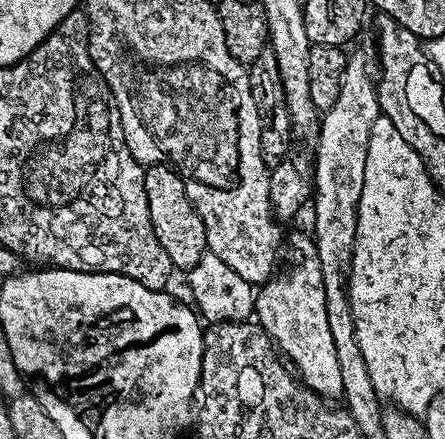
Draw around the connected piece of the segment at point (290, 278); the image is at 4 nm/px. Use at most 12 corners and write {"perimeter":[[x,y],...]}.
{"perimeter":[[318,250],[257,288],[253,314],[301,386],[342,394]]}

